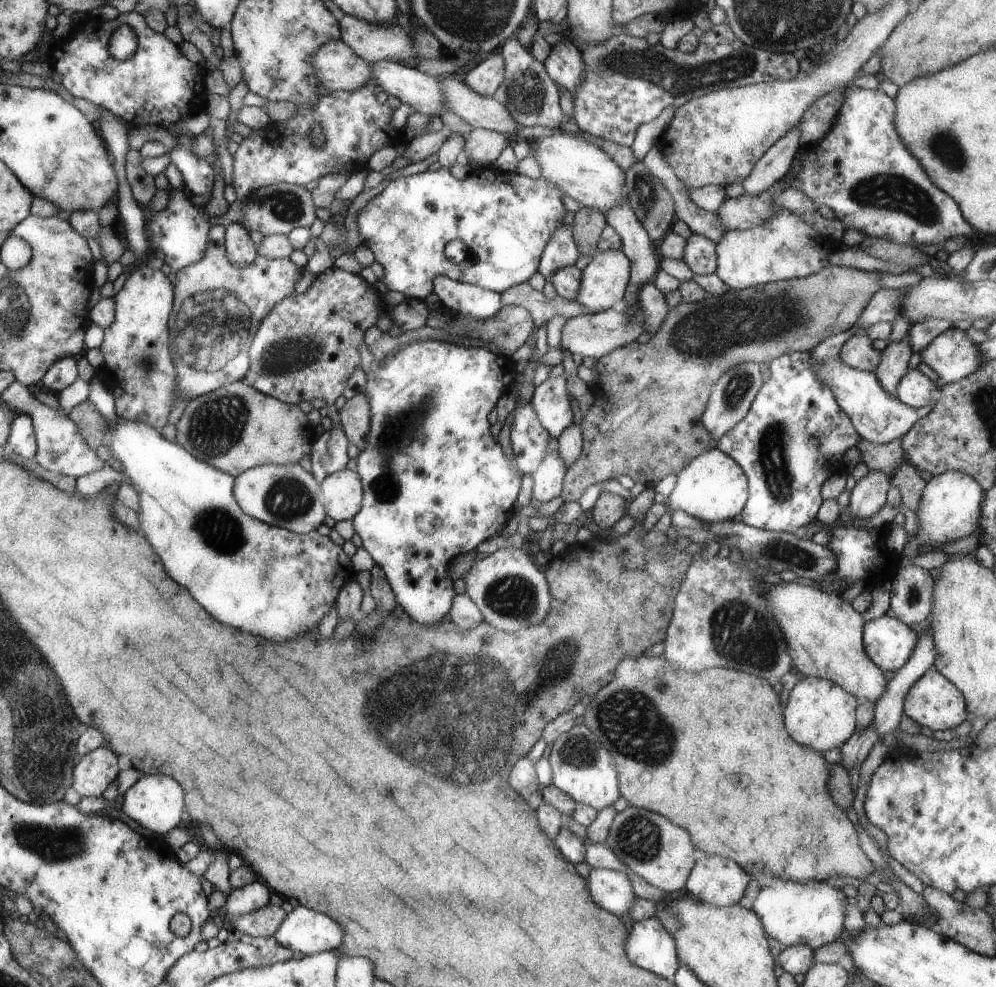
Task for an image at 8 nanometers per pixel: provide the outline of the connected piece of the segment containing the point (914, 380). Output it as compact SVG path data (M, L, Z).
M918 368L910 369L903 380L899 382L896 397L905 405L920 408L930 402L932 386L934 384L922 372L918 372Z

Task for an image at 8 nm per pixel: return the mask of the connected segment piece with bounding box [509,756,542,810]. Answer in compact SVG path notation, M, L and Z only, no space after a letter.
M527 756L515 762L509 780L514 790L518 791L534 810L542 805L538 780L534 774L534 764Z

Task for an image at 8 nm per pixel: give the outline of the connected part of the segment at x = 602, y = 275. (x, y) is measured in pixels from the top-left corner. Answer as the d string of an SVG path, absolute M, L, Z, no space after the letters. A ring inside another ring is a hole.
M597 250L592 260L581 270L580 290L576 302L582 304L590 313L600 313L619 306L626 296L627 286L631 280L631 259L621 250Z

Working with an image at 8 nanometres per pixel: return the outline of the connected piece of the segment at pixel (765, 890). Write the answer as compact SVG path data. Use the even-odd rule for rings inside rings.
M770 878L762 883L749 909L756 910L756 914L763 919L770 938L778 940L785 947L804 945L814 950L830 945L843 936L848 899L842 888L829 885L826 881L799 883Z

